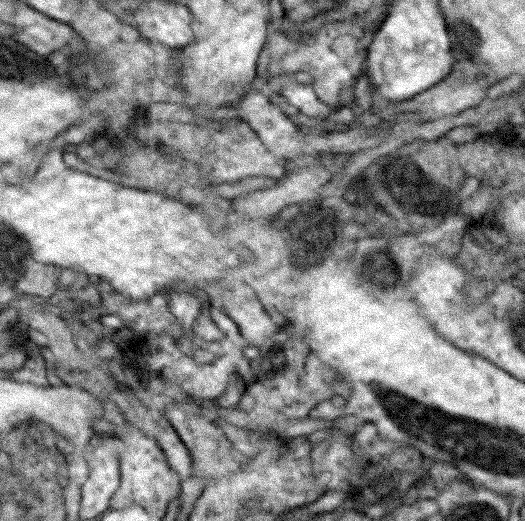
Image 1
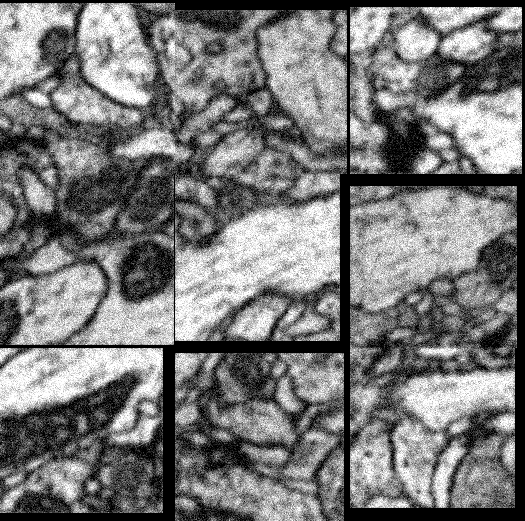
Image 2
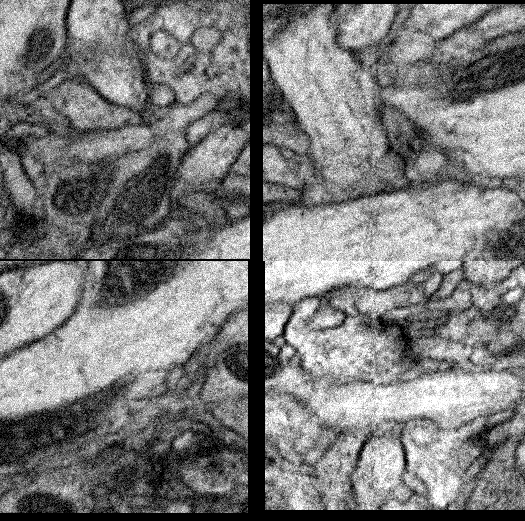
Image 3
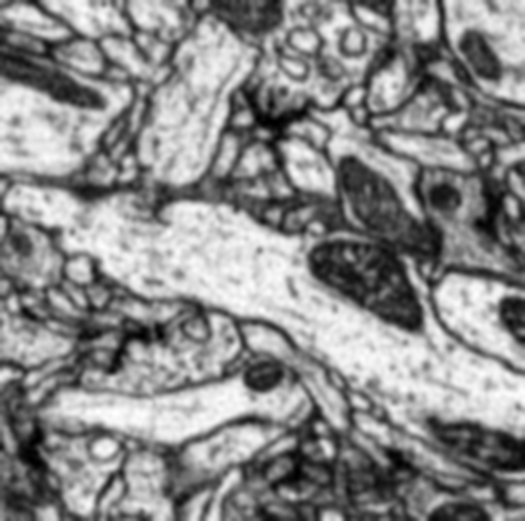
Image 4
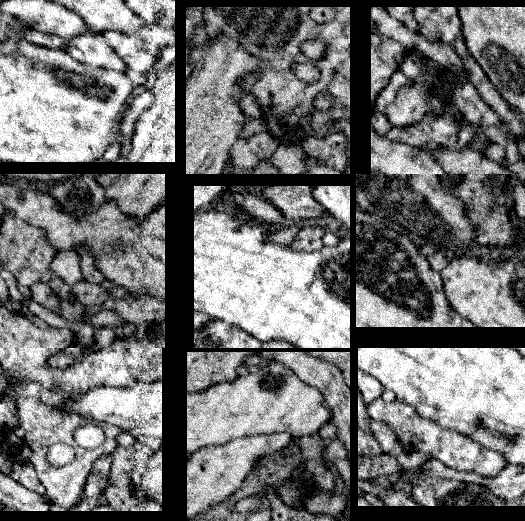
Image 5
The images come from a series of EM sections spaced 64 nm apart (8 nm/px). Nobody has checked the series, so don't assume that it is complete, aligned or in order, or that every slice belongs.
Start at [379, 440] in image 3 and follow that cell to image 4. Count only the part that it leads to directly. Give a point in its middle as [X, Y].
[147, 496]

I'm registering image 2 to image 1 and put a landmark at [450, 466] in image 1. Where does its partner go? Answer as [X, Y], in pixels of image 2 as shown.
[61, 458]

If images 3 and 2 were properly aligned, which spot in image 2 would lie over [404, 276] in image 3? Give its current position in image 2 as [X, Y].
[393, 299]

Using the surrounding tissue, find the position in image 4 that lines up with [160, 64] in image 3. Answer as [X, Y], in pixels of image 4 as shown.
[351, 66]

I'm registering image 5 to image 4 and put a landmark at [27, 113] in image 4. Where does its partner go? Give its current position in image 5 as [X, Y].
[26, 101]

